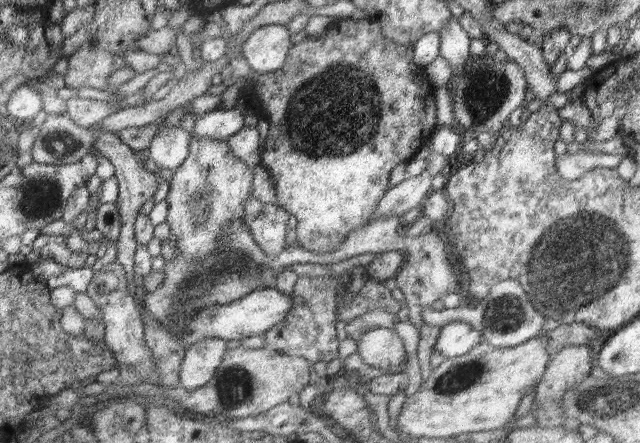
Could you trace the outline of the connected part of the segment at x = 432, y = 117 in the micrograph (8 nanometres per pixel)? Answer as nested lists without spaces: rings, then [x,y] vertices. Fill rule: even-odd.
[[[339,19],[332,25],[322,37],[307,36],[304,40],[296,42],[290,49],[290,56],[286,66],[279,72],[258,74],[252,72],[246,58],[240,54],[232,58],[222,71],[222,83],[227,87],[234,85],[236,81],[244,81],[244,94],[252,99],[260,100],[258,103],[258,115],[264,117],[269,123],[269,130],[264,139],[263,149],[260,152],[262,167],[265,167],[275,181],[276,204],[281,205],[292,217],[296,217],[296,241],[304,249],[312,253],[324,253],[336,249],[348,234],[368,225],[373,221],[375,209],[384,194],[392,189],[392,173],[396,173],[396,165],[402,162],[410,162],[424,149],[424,145],[430,145],[432,133],[436,131],[439,122],[439,106],[436,97],[436,81],[428,77],[428,69],[415,61],[415,44],[399,44],[386,36],[379,23],[370,22],[368,19],[347,20]]]

